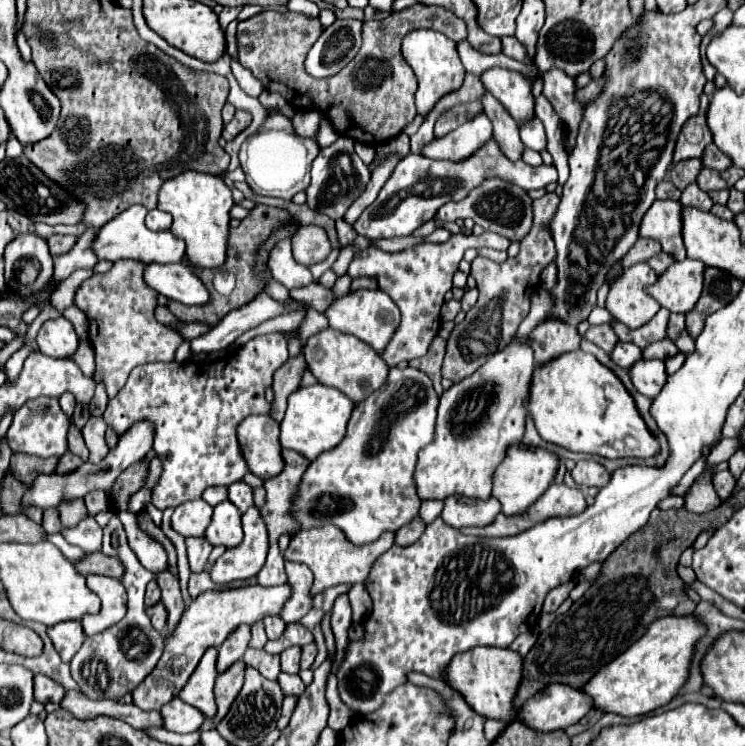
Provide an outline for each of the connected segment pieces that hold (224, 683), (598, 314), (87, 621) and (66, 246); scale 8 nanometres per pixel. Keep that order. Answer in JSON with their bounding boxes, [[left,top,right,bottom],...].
[[213,660,247,722],[587,308,615,326],[81,574,127,636],[47,234,77,256]]

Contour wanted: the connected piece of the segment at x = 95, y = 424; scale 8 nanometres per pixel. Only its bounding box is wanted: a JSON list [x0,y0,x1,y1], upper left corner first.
[81,416,109,464]

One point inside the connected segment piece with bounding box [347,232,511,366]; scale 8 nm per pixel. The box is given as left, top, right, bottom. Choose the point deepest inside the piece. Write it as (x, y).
(417, 279)

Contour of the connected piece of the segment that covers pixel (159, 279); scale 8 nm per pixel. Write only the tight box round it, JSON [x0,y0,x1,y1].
[145,264,209,306]

